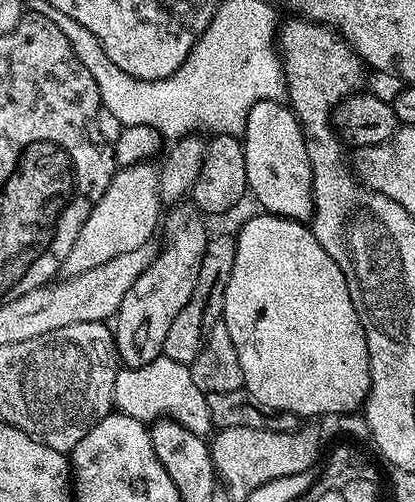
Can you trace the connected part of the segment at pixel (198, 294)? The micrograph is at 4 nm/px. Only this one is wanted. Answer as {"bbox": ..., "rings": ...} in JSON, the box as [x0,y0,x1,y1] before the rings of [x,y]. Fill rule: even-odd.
{"bbox":[162,234,236,365],"rings":[[[233,234],[207,238],[204,257],[200,261],[200,273],[196,277],[196,289],[192,289],[188,305],[176,313],[176,321],[168,325],[168,337],[164,337],[162,354],[174,361],[187,365],[193,363],[200,349],[204,349],[204,341],[212,325],[223,322],[224,293],[228,289],[228,277],[232,277],[232,264],[236,261],[234,240]]]}

